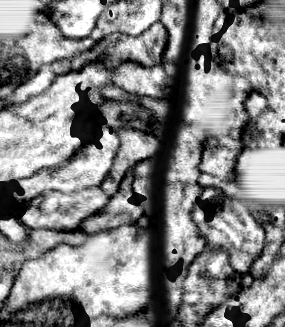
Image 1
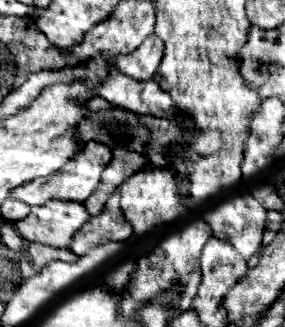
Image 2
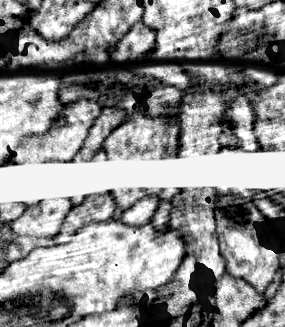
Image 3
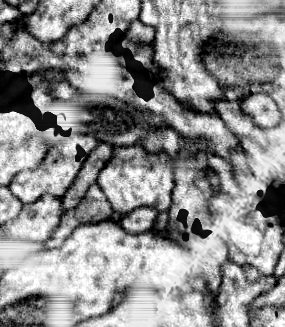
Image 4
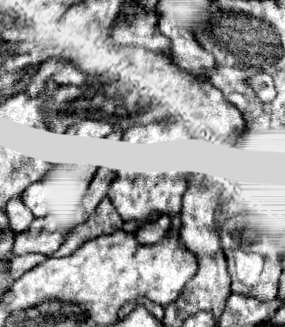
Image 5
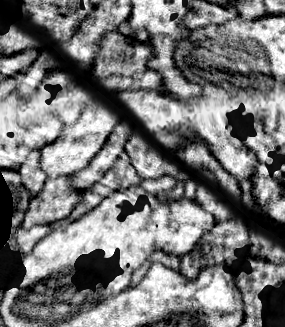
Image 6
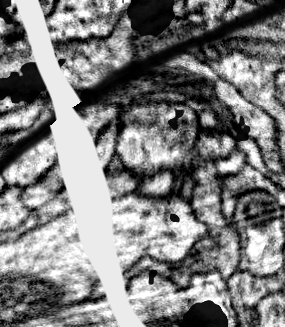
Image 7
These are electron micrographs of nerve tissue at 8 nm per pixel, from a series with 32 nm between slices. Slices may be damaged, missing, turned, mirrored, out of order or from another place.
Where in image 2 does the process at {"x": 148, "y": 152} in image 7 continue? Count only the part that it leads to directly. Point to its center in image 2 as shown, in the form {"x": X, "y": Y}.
{"x": 152, "y": 198}

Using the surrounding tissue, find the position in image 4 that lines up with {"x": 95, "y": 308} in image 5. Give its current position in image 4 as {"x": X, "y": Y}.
{"x": 84, "y": 301}

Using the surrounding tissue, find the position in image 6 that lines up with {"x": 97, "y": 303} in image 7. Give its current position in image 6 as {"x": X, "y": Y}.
{"x": 133, "y": 293}

